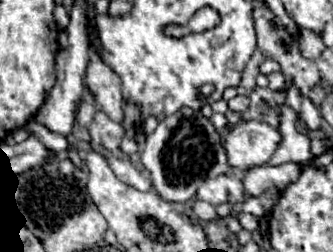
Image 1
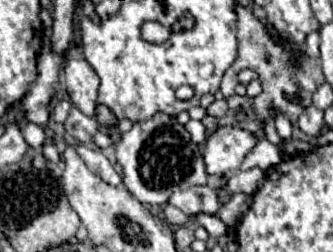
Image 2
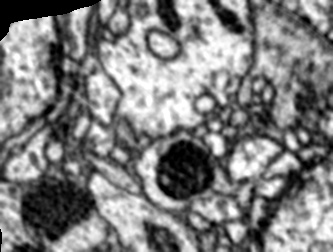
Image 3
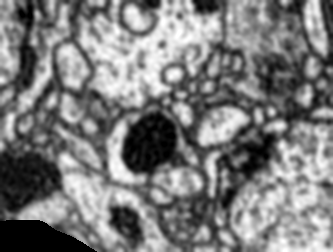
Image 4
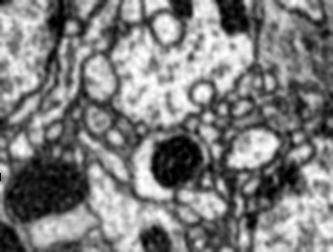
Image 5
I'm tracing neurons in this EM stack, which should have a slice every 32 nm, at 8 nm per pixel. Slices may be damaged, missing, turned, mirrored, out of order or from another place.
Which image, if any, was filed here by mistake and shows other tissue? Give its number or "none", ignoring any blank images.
none

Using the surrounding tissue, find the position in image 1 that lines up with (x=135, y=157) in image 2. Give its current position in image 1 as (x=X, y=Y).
(x=159, y=158)

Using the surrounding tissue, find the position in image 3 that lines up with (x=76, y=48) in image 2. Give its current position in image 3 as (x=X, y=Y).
(x=93, y=62)

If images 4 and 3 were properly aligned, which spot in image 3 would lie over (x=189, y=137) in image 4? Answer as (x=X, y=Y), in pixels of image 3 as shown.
(x=223, y=168)

